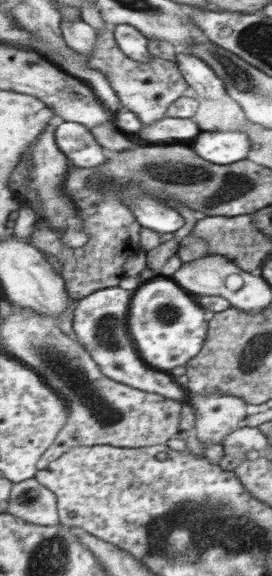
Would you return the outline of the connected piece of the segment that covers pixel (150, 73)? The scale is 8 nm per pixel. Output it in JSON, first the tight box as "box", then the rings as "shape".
{"box":[84,22,190,124],"shape":[[[104,22],[103,27],[95,31],[94,50],[90,56],[84,57],[89,68],[99,70],[116,93],[122,109],[133,112],[139,122],[152,124],[165,116],[165,110],[176,100],[190,93],[187,82],[179,73],[177,65],[162,58],[152,58],[138,62],[126,58],[117,48],[113,37],[113,25]]]}

